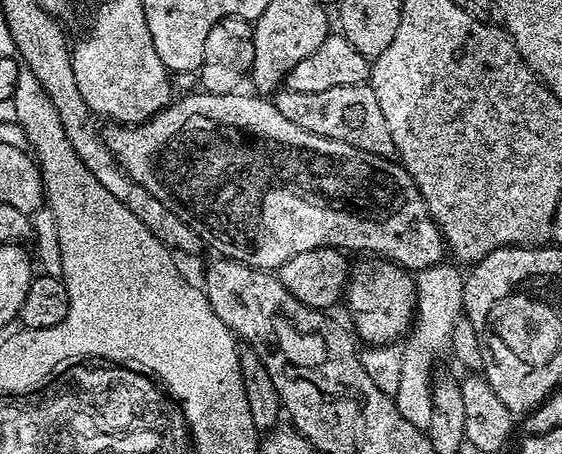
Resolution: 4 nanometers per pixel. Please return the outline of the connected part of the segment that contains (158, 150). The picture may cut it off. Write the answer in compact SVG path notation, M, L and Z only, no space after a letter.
M203 90L193 91L191 94L177 99L164 108L157 116L142 124L121 124L119 122L109 123L108 129L103 129L102 139L114 159L123 166L126 174L138 182L138 186L146 186L150 194L154 194L160 202L166 205L173 214L182 218L188 225L200 235L205 245L213 244L221 257L237 260L248 264L251 268L261 270L279 270L294 254L306 254L306 250L318 250L319 248L362 248L366 254L377 254L379 257L391 260L399 264L409 273L419 274L425 268L433 268L435 264L441 263L446 256L446 241L444 233L440 231L439 225L433 218L424 196L418 190L414 178L407 172L404 165L387 156L375 156L366 150L358 150L346 142L338 142L334 138L322 138L322 134L314 134L310 130L302 130L302 126L294 126L282 110L276 108L271 99L260 94L243 96L243 91L235 92L206 92Z

